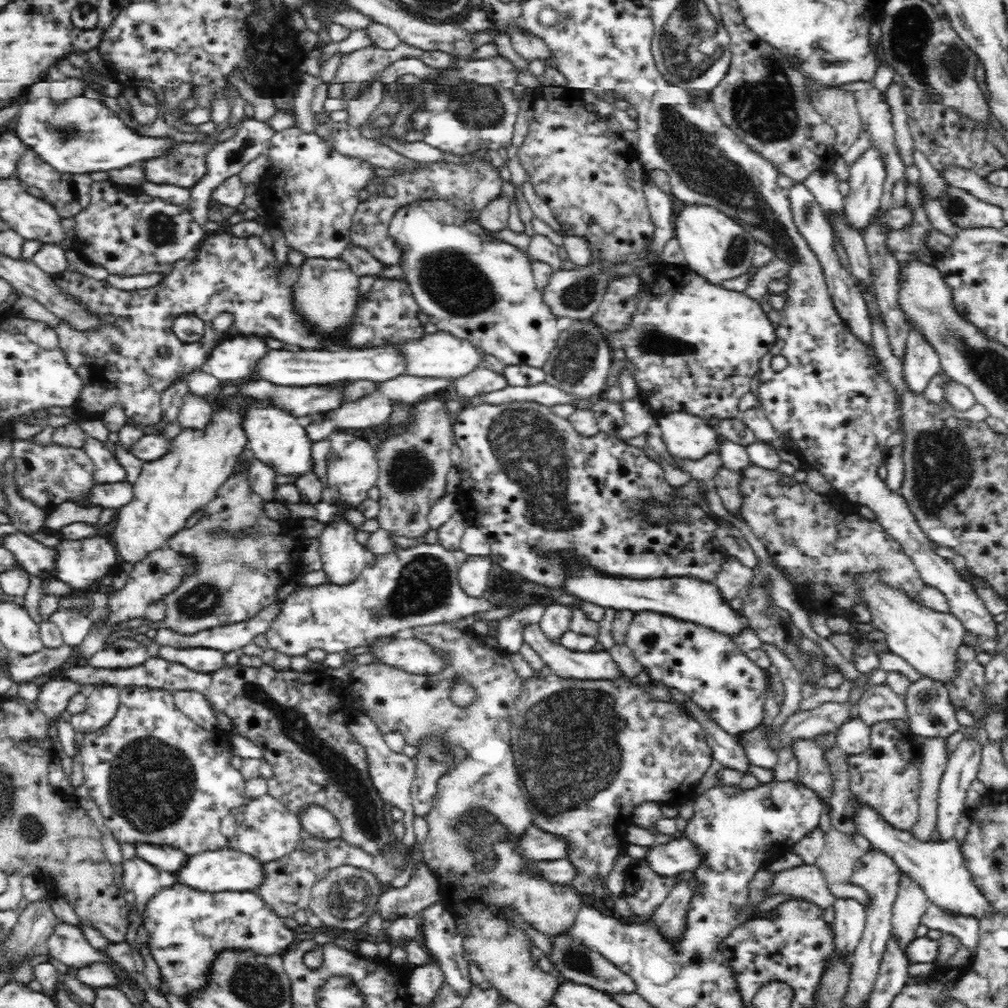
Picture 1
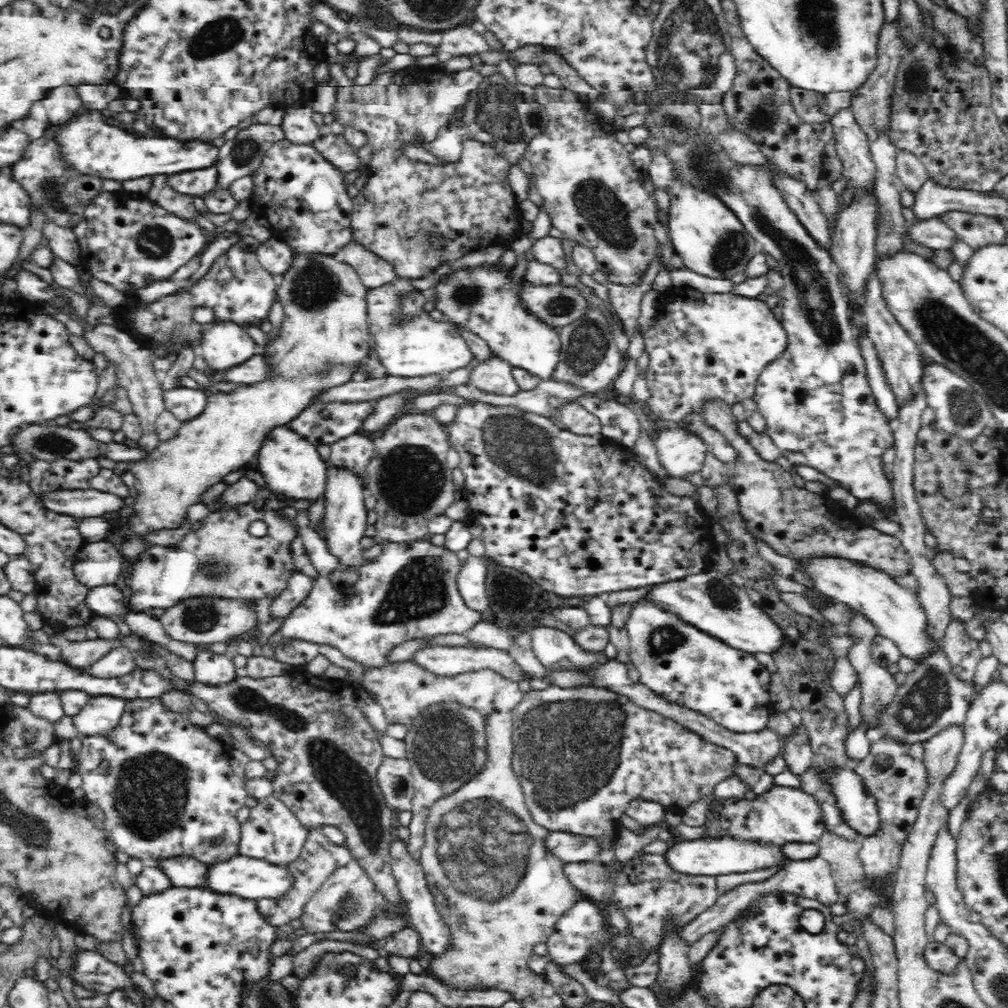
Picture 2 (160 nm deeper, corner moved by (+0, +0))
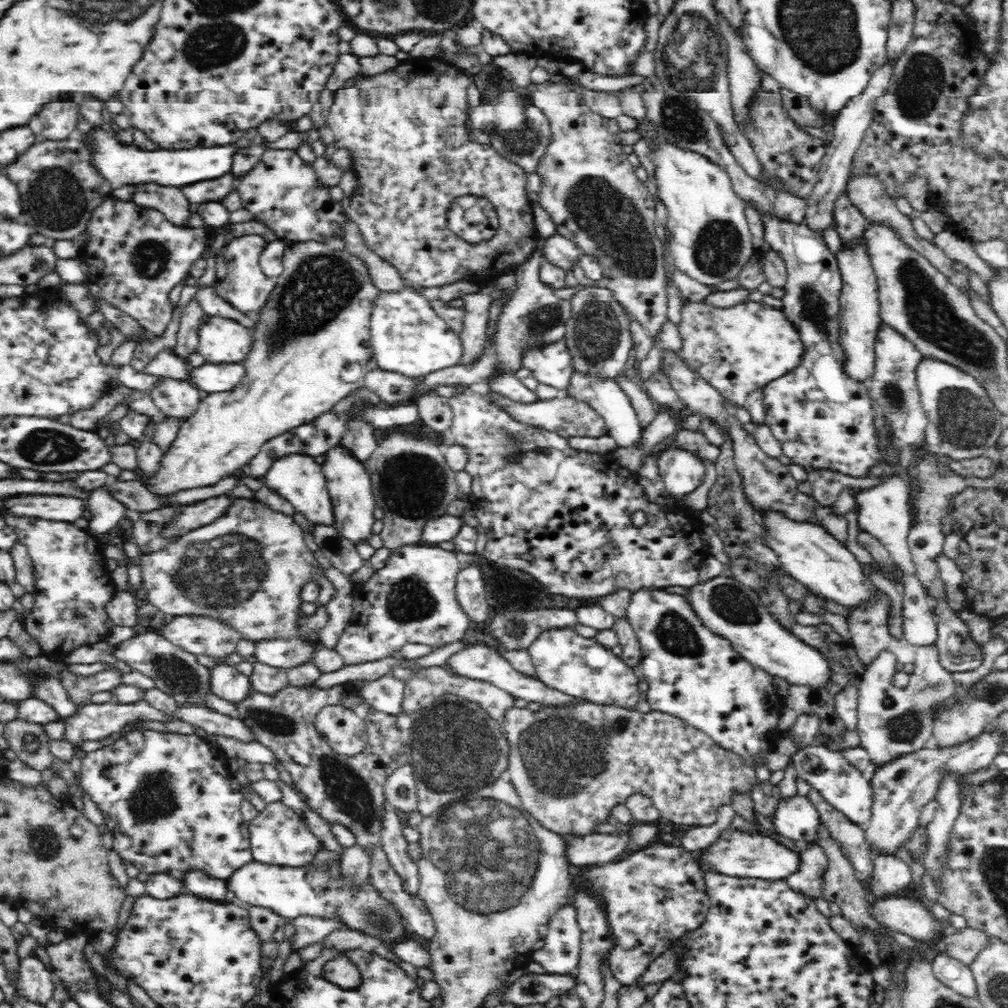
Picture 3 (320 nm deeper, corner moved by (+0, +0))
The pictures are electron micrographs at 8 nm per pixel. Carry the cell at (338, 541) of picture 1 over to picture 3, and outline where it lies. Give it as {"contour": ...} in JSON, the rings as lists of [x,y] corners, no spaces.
{"contour":[[[341,446],[332,448],[325,456],[326,460],[322,464],[322,469],[332,506],[332,527],[338,535],[354,544],[368,540],[372,535],[372,527],[375,523],[373,513],[376,508],[370,476],[366,473],[363,464],[356,461]]]}

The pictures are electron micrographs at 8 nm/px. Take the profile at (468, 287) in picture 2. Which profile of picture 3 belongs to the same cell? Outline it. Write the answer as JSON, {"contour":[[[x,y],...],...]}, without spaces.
{"contour":[[[564,338],[545,345],[526,346],[522,350],[521,366],[530,370],[539,383],[553,386],[561,394],[574,373]]]}

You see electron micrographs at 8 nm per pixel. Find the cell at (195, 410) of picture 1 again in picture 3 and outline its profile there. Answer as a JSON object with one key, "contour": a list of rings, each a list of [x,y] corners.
{"contour":[[[166,377],[164,382],[160,380],[160,384],[151,388],[147,396],[166,417],[185,420],[198,410],[204,394],[190,381]]]}

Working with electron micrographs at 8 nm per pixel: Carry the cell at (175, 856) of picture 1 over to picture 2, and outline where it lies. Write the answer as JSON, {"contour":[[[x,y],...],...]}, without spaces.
{"contour":[[[176,855],[170,858],[154,860],[156,866],[168,876],[172,885],[202,887],[206,865],[198,859]]]}

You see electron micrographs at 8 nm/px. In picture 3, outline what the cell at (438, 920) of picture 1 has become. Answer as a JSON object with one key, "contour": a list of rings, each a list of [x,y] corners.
{"contour":[[[387,805],[382,818],[382,848],[387,854],[390,866],[398,874],[402,890],[410,896],[418,896],[420,890],[420,871],[418,863],[410,857],[409,842],[403,835],[401,819],[397,809]]]}

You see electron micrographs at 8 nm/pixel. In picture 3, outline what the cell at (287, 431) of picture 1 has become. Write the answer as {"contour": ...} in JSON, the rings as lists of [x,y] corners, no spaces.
{"contour":[[[304,453],[282,455],[271,463],[262,480],[274,494],[290,502],[296,512],[304,515],[309,521],[332,526],[333,513],[326,478],[322,465],[318,464],[312,455]]]}

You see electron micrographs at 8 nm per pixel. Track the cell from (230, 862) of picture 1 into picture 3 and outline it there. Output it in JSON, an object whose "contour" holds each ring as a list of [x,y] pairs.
{"contour":[[[252,859],[240,865],[225,881],[227,892],[232,892],[238,900],[252,907],[268,907],[288,919],[305,914],[340,919],[347,928],[375,936],[388,947],[407,938],[405,921],[386,899],[378,896],[369,880],[364,882],[360,890],[351,890],[345,884],[339,871],[339,861],[334,862],[330,870],[318,870],[309,864],[299,867],[276,866]]]}

